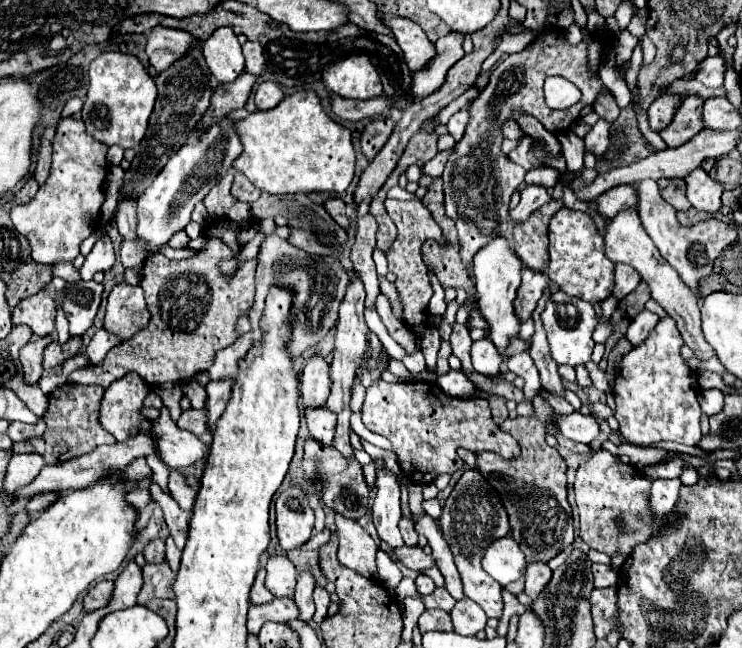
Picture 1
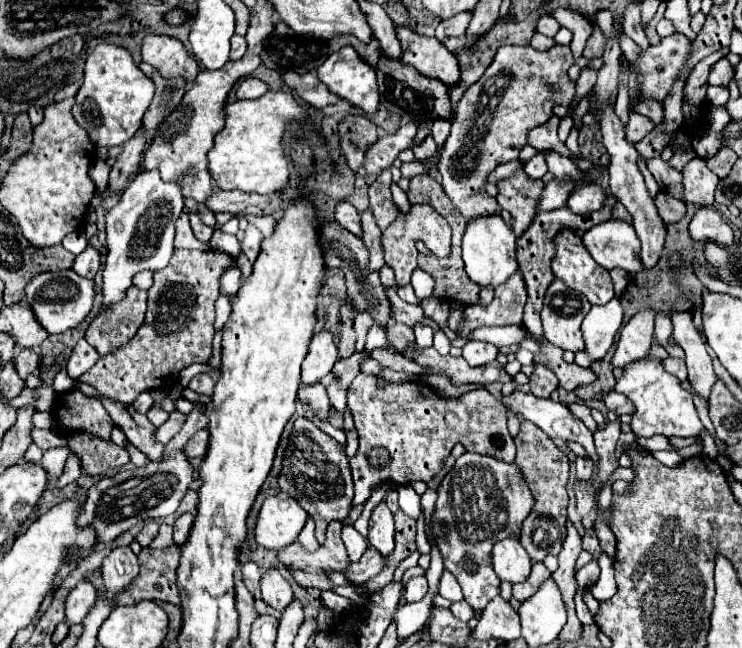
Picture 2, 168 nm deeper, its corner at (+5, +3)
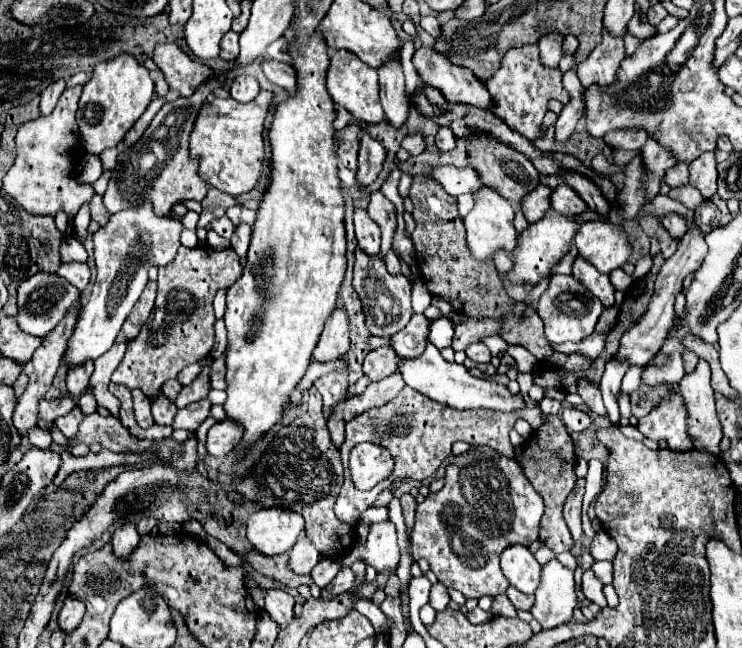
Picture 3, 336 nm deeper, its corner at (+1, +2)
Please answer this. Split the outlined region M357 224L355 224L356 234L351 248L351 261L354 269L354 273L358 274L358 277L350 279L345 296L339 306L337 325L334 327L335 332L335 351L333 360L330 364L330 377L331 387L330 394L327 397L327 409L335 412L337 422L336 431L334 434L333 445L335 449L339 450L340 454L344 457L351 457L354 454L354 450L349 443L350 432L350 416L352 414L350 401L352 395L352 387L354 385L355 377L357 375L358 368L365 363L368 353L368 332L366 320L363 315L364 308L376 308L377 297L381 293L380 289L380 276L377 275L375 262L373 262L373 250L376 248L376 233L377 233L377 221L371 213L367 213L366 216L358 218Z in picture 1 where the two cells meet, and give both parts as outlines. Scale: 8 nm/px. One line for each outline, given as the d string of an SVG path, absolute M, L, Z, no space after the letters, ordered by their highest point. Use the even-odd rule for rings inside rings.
M371 213L358 218L355 224L356 234L351 248L351 261L354 273L363 281L366 298L364 308L376 308L377 297L381 293L380 276L377 275L375 262L373 262L373 250L376 248L377 221Z
M359 277L350 279L349 285L347 285L347 290L345 291L345 296L339 306L337 325L334 327L336 329L335 351L333 360L330 364L331 387L326 405L327 409L335 412L337 418L332 447L339 450L339 453L343 454L344 457L351 457L354 455L354 450L351 447L352 445L349 443L349 418L352 414L350 401L357 370L365 363L368 353L369 328L367 328L368 326L365 323L366 320L363 315L365 298L366 292L363 281L361 281Z

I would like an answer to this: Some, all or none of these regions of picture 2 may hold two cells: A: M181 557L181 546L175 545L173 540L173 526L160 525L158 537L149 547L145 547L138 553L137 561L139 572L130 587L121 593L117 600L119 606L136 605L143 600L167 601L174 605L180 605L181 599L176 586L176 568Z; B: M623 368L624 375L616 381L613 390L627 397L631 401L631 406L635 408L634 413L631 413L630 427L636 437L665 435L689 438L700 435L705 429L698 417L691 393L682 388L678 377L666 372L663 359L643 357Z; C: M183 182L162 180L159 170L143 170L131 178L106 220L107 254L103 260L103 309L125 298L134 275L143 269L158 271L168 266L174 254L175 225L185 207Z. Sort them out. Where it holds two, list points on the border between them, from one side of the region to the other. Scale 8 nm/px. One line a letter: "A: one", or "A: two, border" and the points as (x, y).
A: two, border (174, 544), (161, 548), (149, 546)
B: one
C: one

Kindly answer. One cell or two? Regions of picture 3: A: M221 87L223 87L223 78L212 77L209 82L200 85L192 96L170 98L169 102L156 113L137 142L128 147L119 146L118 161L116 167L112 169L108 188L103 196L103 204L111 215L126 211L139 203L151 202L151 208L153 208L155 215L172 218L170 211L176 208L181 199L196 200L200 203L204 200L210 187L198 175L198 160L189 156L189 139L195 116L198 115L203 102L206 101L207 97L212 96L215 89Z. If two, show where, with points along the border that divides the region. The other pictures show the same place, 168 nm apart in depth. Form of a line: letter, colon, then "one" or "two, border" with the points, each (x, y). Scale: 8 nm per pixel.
A: one

